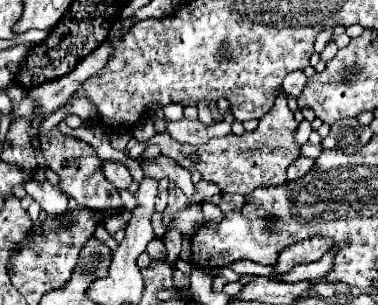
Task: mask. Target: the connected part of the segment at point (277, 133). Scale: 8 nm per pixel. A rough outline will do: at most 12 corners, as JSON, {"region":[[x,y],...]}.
{"region":[[293,115],[205,145],[157,133],[145,145],[221,193],[283,185],[299,157]]}

